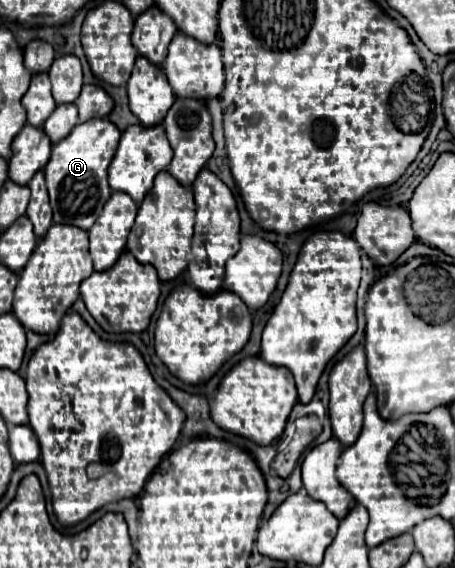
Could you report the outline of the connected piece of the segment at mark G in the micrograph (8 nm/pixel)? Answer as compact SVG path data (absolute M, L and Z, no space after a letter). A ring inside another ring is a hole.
M91 119L87 123L79 123L69 133L69 137L53 145L51 159L45 165L45 181L53 207L53 223L75 225L87 231L97 221L105 201L111 197L107 167L117 151L119 137L119 129L109 119Z

